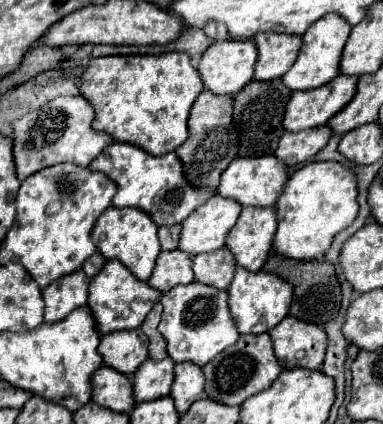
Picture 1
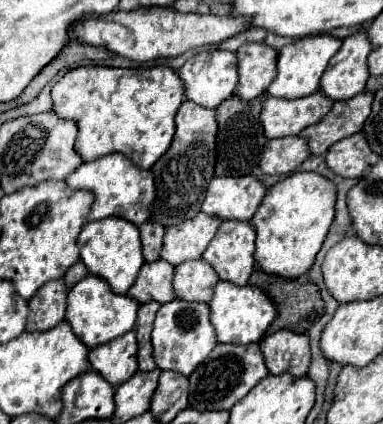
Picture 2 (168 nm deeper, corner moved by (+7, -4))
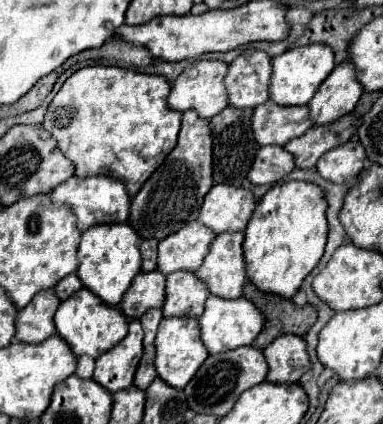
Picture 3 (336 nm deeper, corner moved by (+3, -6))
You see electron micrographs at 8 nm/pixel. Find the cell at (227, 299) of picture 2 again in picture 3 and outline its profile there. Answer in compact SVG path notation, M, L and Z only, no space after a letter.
M209 296L205 302L205 312L199 318L199 326L201 326L201 338L209 354L219 354L219 352L227 352L227 350L235 350L239 346L251 344L265 326L265 314L251 300L243 296L237 300Z

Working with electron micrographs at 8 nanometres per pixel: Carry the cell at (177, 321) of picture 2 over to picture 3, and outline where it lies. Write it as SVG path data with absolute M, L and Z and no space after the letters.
M163 318L157 330L155 338L157 356L155 356L155 368L159 378L173 384L175 388L185 388L187 382L195 376L195 372L201 368L209 352L205 350L205 344L201 340L199 330L199 318Z

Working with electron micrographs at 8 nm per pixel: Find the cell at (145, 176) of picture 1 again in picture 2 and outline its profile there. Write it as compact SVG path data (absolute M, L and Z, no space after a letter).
M109 154L103 156L99 160L93 162L85 162L81 164L75 172L71 172L65 182L69 184L69 188L75 190L87 190L95 196L91 212L87 216L87 220L101 220L101 218L125 218L133 224L143 224L149 220L149 212L155 200L155 184L153 184L153 176L149 170L141 170L137 168L127 156L123 154Z

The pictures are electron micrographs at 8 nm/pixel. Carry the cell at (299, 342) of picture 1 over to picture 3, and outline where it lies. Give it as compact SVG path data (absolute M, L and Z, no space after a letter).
M295 334L275 338L263 354L269 364L269 382L299 382L299 378L311 368L305 340Z

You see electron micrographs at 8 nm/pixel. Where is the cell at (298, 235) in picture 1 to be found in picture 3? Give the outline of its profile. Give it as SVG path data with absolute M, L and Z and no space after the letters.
M279 182L275 184L257 204L247 230L245 230L245 264L247 276L259 290L281 294L283 298L291 298L303 284L305 276L317 266L323 256L323 248L327 242L327 200L323 188L309 182Z

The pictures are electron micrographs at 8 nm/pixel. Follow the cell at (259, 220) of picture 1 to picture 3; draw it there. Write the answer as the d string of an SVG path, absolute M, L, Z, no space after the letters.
M225 232L213 240L209 256L197 270L211 294L221 298L239 298L243 294L247 280L243 238L243 232Z

